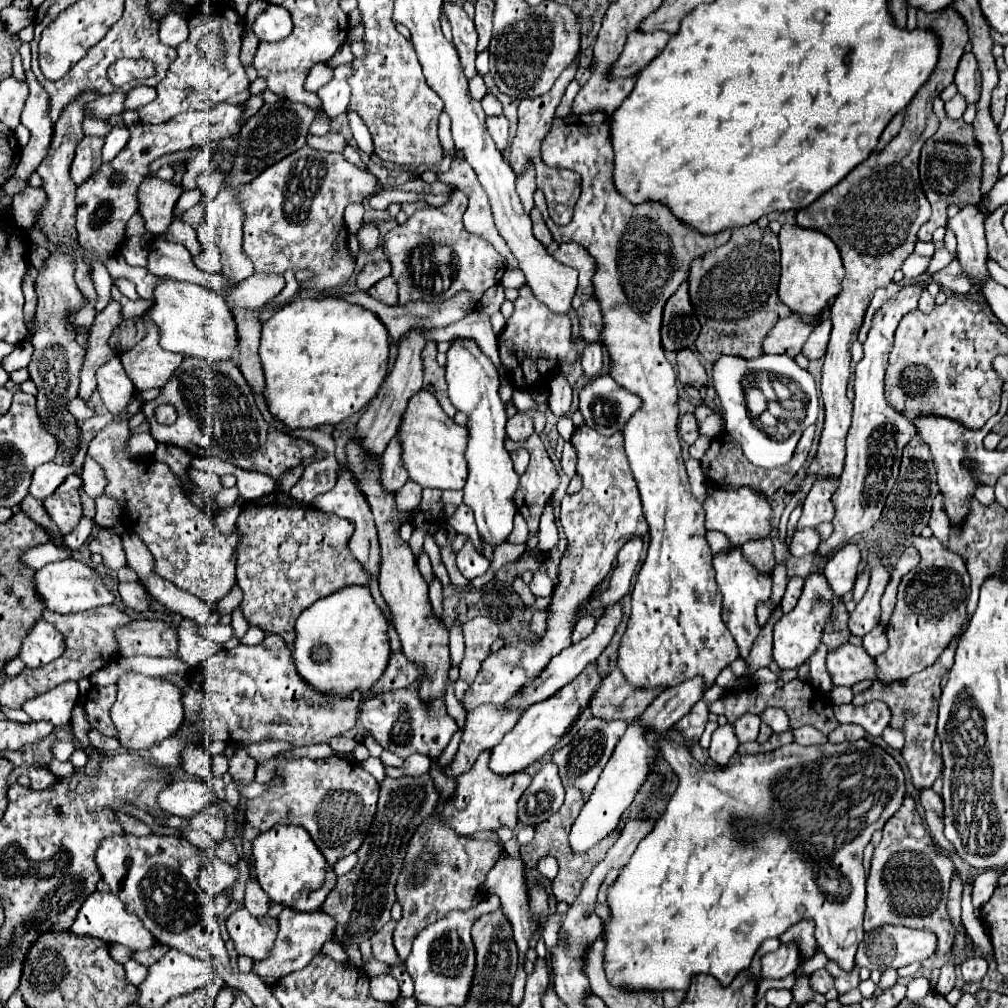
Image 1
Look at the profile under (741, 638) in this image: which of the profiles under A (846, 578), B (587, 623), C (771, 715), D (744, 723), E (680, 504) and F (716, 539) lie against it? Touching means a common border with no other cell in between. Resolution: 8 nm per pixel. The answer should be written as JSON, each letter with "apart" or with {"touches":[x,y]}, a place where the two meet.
{"A":"apart","B":"apart","C":"apart","D":"apart","E":{"touches":[721,607]},"F":{"touches":[723,550]}}

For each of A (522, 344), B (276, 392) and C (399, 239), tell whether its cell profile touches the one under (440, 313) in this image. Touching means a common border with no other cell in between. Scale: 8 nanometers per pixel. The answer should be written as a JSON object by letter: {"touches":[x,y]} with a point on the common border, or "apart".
{"A":"apart","B":{"touches":[370,311]},"C":{"touches":[443,301]}}

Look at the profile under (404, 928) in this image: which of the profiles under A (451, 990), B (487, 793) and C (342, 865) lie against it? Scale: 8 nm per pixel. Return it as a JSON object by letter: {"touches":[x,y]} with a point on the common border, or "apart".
{"A":{"touches":[441,918]},"B":{"touches":[450,828]},"C":"apart"}

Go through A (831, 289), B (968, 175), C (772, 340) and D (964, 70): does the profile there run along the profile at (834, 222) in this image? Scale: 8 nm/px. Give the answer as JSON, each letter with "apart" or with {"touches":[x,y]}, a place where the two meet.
{"A":{"touches":[841,260]},"B":{"touches":[918,167]},"C":{"touches":[808,336]},"D":{"touches":[957,67]}}

